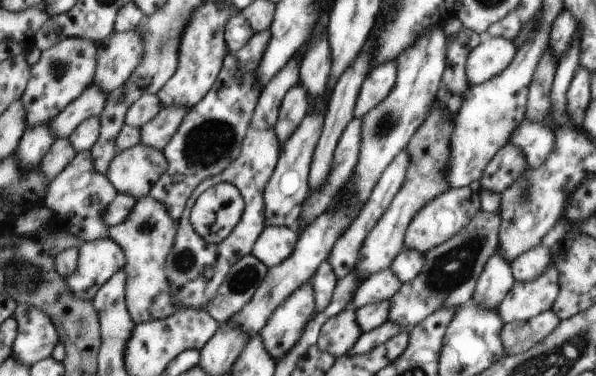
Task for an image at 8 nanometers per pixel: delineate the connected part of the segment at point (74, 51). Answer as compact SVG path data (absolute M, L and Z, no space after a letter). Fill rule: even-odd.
M62 37L31 66L32 78L21 96L27 114L27 126L50 122L62 109L93 84L99 42L82 37Z

